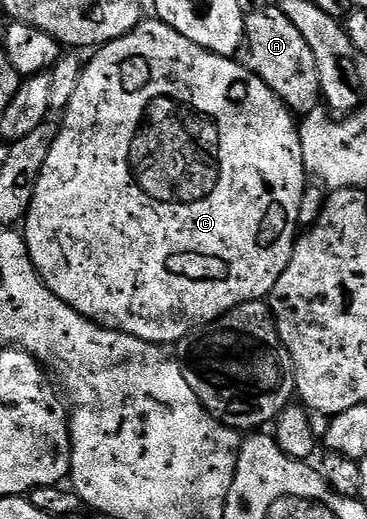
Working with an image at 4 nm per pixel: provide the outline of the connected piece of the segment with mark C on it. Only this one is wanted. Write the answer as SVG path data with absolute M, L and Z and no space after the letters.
M141 21L140 25L135 26L129 34L113 42L107 42L93 53L96 55L92 59L90 57L87 59L82 72L82 80L78 80L78 88L74 91L74 96L70 96L68 109L62 114L58 136L46 156L46 164L42 164L42 172L36 181L32 203L28 213L22 219L22 233L34 268L40 273L40 279L46 284L46 288L50 288L50 292L54 292L54 296L58 296L58 300L70 304L70 308L78 311L83 318L88 318L106 330L116 330L120 334L129 334L138 340L146 340L147 342L175 344L184 339L192 330L197 330L200 326L213 322L215 318L221 318L226 312L230 312L236 306L241 306L243 302L258 302L267 299L274 284L278 284L278 276L282 276L282 272L286 272L286 264L290 264L292 248L298 237L299 205L306 189L306 181L304 182L306 171L302 160L302 140L300 139L300 127L297 119L286 103L253 70L249 70L247 65L241 63L239 66L235 57L223 58L206 48L198 48L198 44L194 44L194 40L186 40L186 36L182 36L175 28L167 26L162 21L151 21Z

